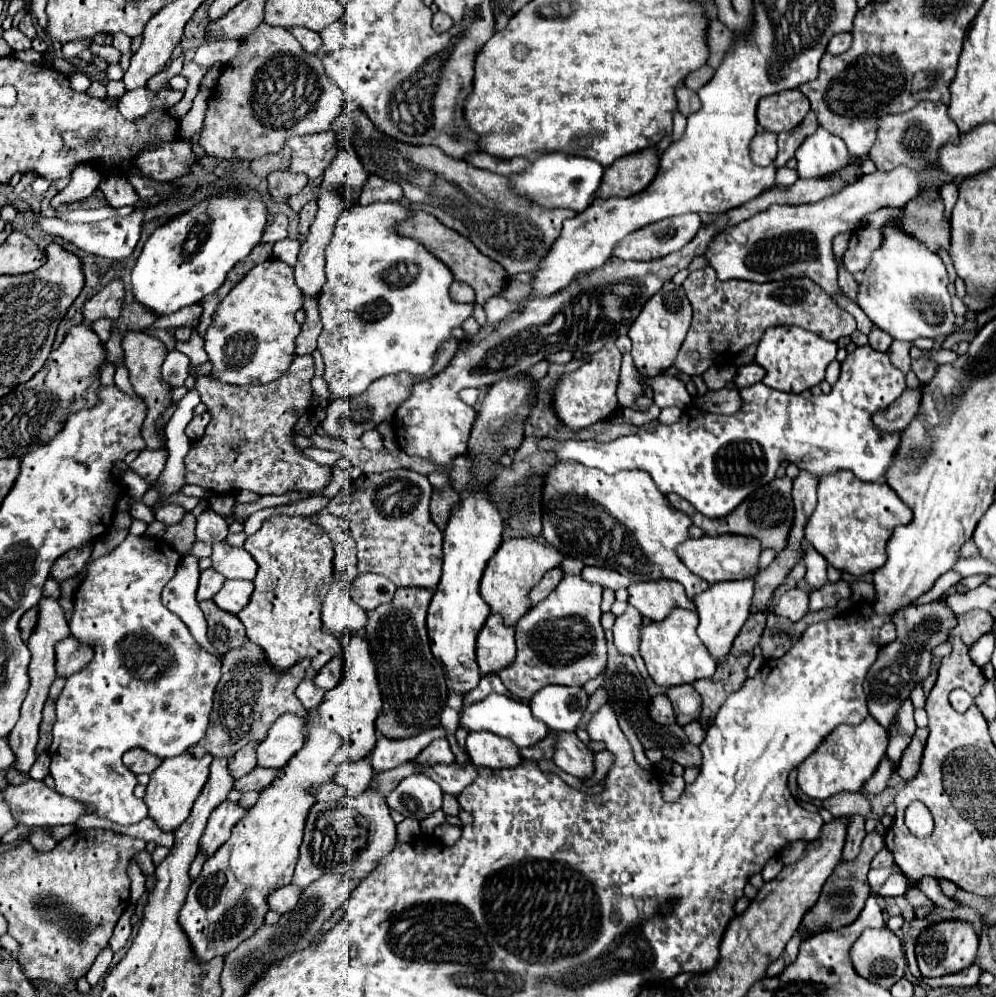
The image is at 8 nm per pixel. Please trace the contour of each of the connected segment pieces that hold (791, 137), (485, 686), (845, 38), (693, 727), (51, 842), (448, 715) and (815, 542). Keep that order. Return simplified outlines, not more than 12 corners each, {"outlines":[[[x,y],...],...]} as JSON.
{"outlines":[[[810,110],[802,124],[778,134],[778,158],[774,166],[786,166],[800,144],[818,128]],[[498,674],[482,676],[480,684],[464,696],[464,706],[488,694],[510,692]],[[850,32],[830,40],[828,52],[842,54],[852,44]],[[698,722],[684,726],[688,740],[698,744],[706,736],[704,728]],[[48,826],[28,836],[36,850],[50,852],[56,846]],[[446,706],[442,724],[452,738],[458,728],[458,712]],[[850,472],[818,484],[806,540],[852,576],[886,562],[912,510]]]}

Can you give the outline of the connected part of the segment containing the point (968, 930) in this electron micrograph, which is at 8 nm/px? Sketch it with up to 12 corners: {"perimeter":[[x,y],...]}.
{"perimeter":[[966,922],[934,924],[920,934],[924,978],[974,964],[978,936]]}

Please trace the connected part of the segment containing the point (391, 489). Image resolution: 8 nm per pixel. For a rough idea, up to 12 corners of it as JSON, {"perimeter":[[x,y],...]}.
{"perimeter":[[412,470],[340,490],[358,570],[436,588],[442,532]]}

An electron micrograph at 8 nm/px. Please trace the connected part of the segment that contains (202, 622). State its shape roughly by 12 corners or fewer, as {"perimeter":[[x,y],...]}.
{"perimeter":[[184,556],[164,586],[162,602],[190,628],[194,640],[220,660],[196,600],[198,558]]}

